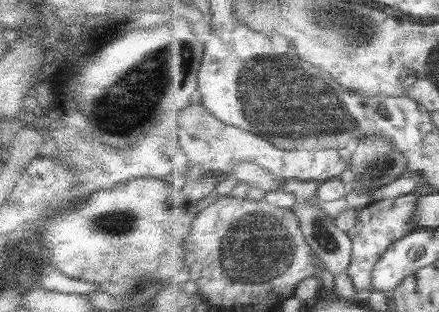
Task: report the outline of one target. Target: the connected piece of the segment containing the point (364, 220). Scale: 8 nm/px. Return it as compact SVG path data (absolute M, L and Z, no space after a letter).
M411 193L398 199L375 201L358 213L356 225L348 231L353 241L353 260L348 275L356 291L374 290L374 268L396 242L418 229L418 193Z

